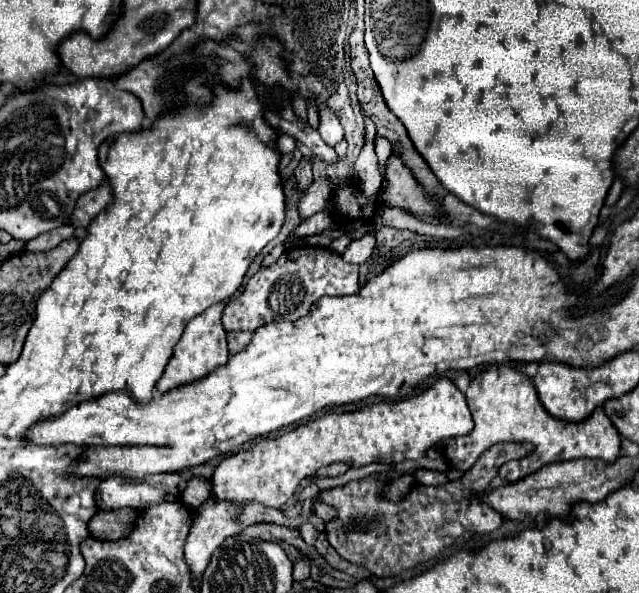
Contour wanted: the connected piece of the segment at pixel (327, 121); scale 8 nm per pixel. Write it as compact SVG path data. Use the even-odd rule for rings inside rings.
M328 108L320 110L320 128L318 128L322 140L328 144L328 146L336 146L344 140L344 130L342 130L342 124L340 120L336 118L336 114Z

